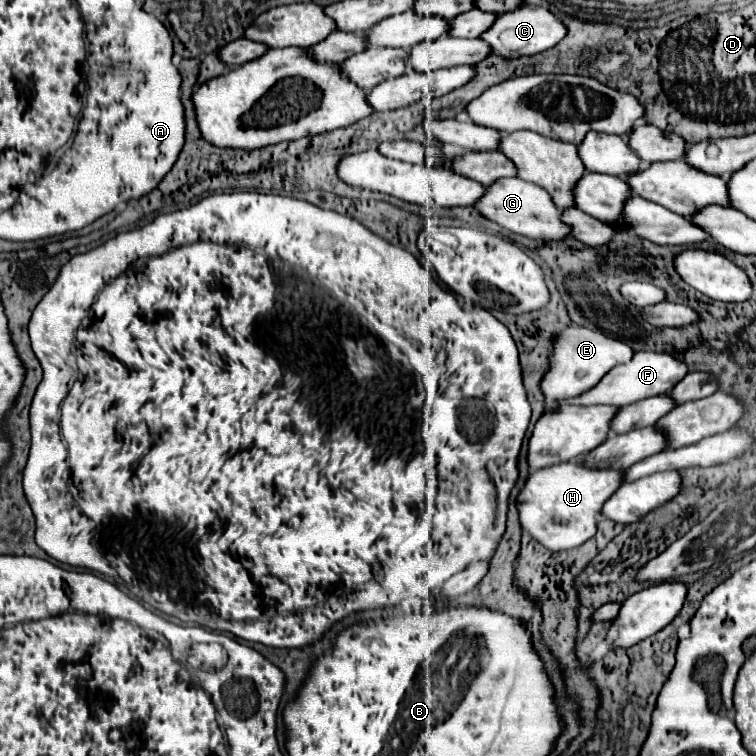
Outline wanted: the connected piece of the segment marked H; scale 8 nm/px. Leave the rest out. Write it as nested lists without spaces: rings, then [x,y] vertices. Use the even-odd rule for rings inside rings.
[[[582,458],[532,472],[518,494],[522,528],[552,552],[578,548],[590,540],[596,534],[600,508],[624,484],[624,470],[592,470]]]

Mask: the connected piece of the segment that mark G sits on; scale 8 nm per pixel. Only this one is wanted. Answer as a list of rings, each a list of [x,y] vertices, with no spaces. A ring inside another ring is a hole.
[[[506,178],[506,180],[496,180],[492,186],[488,186],[486,194],[476,202],[474,206],[482,216],[488,220],[534,240],[558,240],[558,230],[564,230],[564,222],[560,220],[560,210],[552,204],[552,198],[544,188],[524,182],[520,178]]]

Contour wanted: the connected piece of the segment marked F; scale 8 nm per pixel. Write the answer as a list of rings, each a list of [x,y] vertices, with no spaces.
[[[640,350],[634,354],[634,358],[628,364],[620,364],[616,368],[612,368],[612,372],[608,372],[598,386],[594,386],[592,390],[588,390],[584,396],[578,396],[574,400],[564,400],[570,404],[614,404],[614,406],[628,406],[634,404],[638,400],[650,398],[650,396],[660,396],[660,394],[668,394],[686,374],[688,374],[688,366],[686,362],[682,362],[680,358],[668,354],[668,352],[646,352]]]

